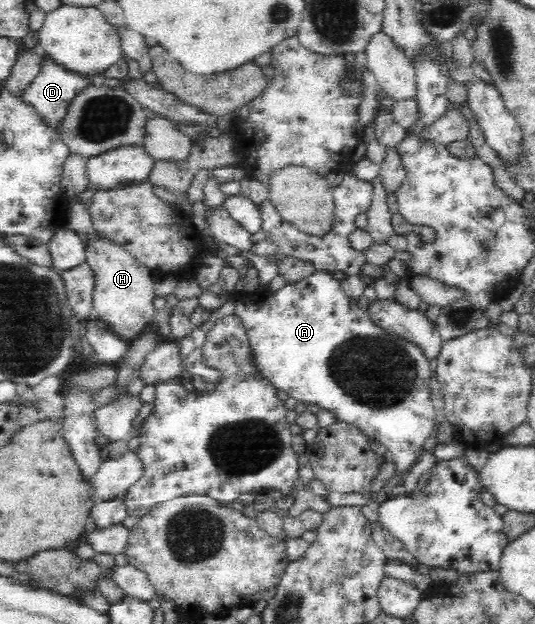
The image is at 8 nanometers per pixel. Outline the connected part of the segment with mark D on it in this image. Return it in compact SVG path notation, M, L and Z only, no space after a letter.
M45 57L39 75L22 91L19 100L21 100L21 103L33 108L33 112L37 112L37 116L43 120L43 124L47 128L60 131L75 97L92 84L89 80L81 79L81 76L65 72L63 68L57 67L57 64Z

